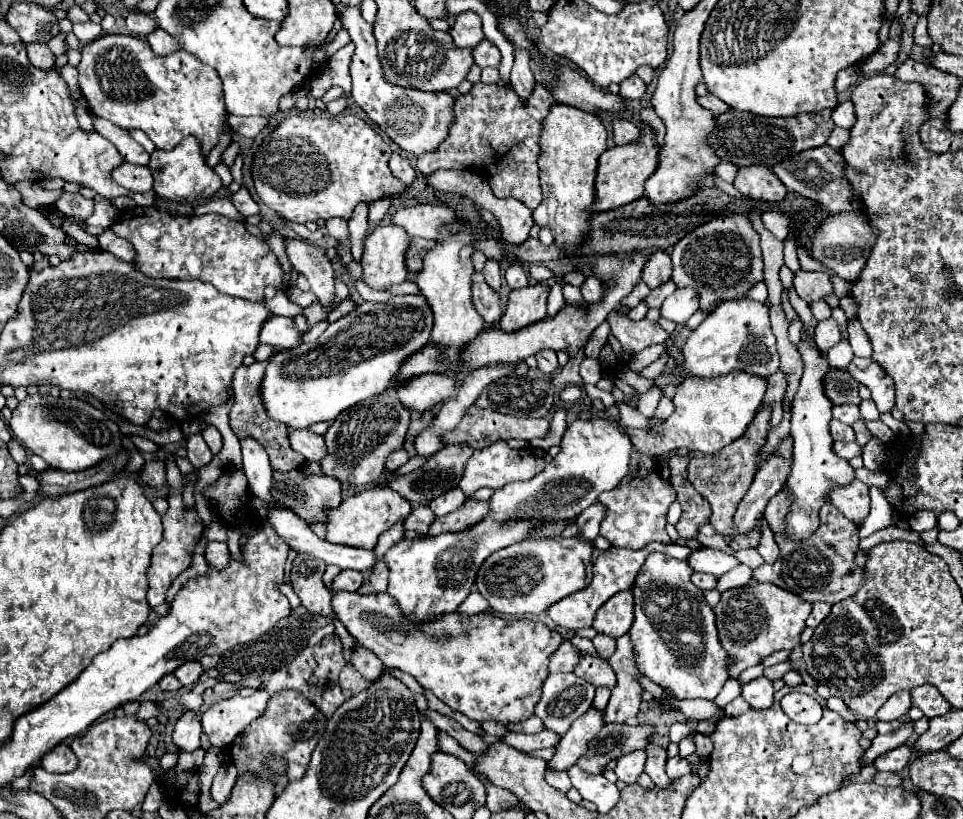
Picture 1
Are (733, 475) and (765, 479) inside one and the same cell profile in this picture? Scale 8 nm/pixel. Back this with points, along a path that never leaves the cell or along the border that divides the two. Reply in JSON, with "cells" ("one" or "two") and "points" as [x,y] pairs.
{"cells":"two","points":[[764,462],[761,468],[758,468],[753,484],[748,488],[747,494],[741,499],[737,507],[734,522],[738,531]]}

